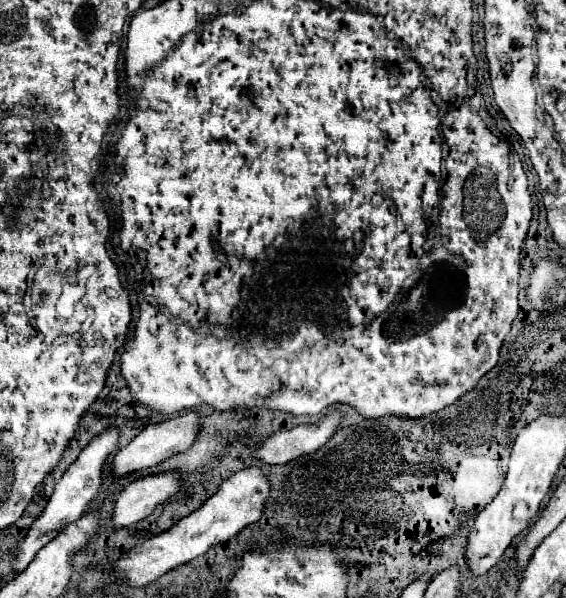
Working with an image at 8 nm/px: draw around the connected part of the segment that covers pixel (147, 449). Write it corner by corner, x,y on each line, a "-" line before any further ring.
197,411
169,417
169,419
159,421
159,423
149,423
127,447
121,447
115,453
113,473
115,475
129,475
129,473
137,473
137,471
149,469
153,465
159,465
161,461
189,449
199,433
201,433
201,413
197,413

